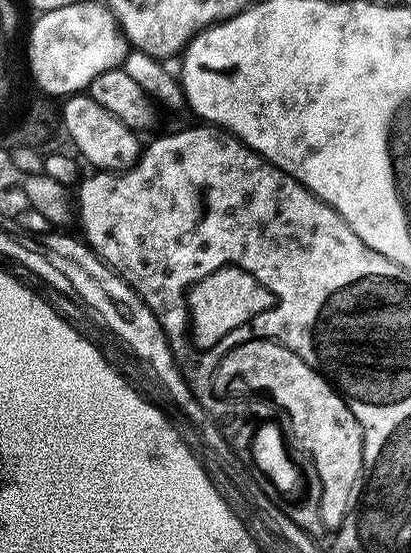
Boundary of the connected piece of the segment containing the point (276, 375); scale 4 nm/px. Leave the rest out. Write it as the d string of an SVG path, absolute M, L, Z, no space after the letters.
M263 345L263 365L233 365L233 357L235 357L235 353L231 355L231 359L227 359L225 361L225 367L223 367L223 373L235 373L235 371L249 371L249 381L253 383L253 385L257 385L257 387L267 387L267 389L271 389L271 393L277 397L279 405L287 407L287 409L291 409L291 413L297 413L297 415L293 415L293 423L289 427L290 434L292 438L298 443L298 446L312 459L315 463L317 475L320 477L321 483L321 493L319 495L317 504L319 503L319 509L321 511L321 519L325 526L333 529L333 531L338 530L345 521L345 515L349 508L351 508L351 504L353 498L351 499L351 495L355 493L356 487L361 479L361 469L362 469L362 425L359 423L357 419L355 419L355 415L351 413L351 409L346 406L344 400L342 400L341 396L331 384L326 380L325 377L322 376L321 373L317 373L309 364L304 363L303 359L299 359L294 352L291 352L289 348L286 349L277 349L277 347L271 347L271 345Z

